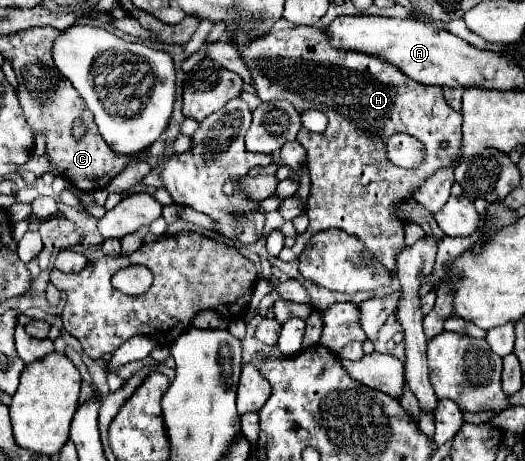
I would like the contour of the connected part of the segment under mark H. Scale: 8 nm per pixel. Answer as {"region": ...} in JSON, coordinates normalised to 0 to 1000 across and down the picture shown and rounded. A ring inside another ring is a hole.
{"region":[[[558,59],[539,67],[516,67],[467,98],[448,98],[459,128],[470,137],[478,154],[478,184],[486,189],[486,202],[497,219],[543,215],[558,223],[558,232],[570,245],[604,236],[627,254],[627,271],[615,289],[596,289],[573,275],[566,293],[566,306],[581,319],[589,341],[589,492],[577,510],[562,514],[562,531],[554,540],[539,540],[531,549],[531,562],[566,562],[589,527],[589,514],[638,492],[691,523],[691,531],[714,553],[714,562],[741,592],[752,592],[752,557],[760,553],[760,544],[768,544],[771,531],[771,479],[760,462],[760,445],[775,436],[787,423],[787,414],[806,401],[806,393],[813,393],[813,380],[825,380],[844,362],[855,362],[870,345],[878,328],[878,245],[851,228],[840,189],[813,189],[806,180],[790,180],[787,171],[775,171],[775,163],[768,163],[756,145],[722,124],[638,106],[623,89],[623,76],[608,59]],[[749,289],[787,293],[810,315],[813,341],[794,367],[764,367],[737,345],[737,306]],[[844,306],[855,306],[851,323],[840,319]]]}

